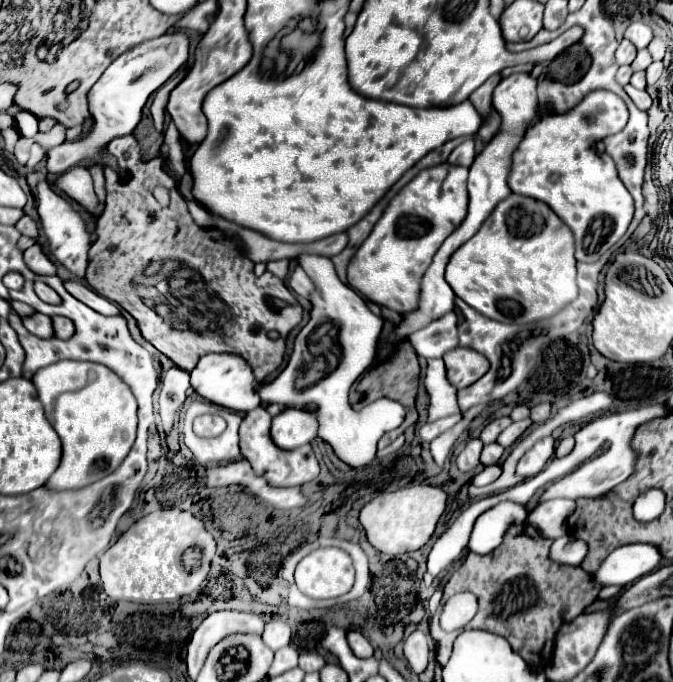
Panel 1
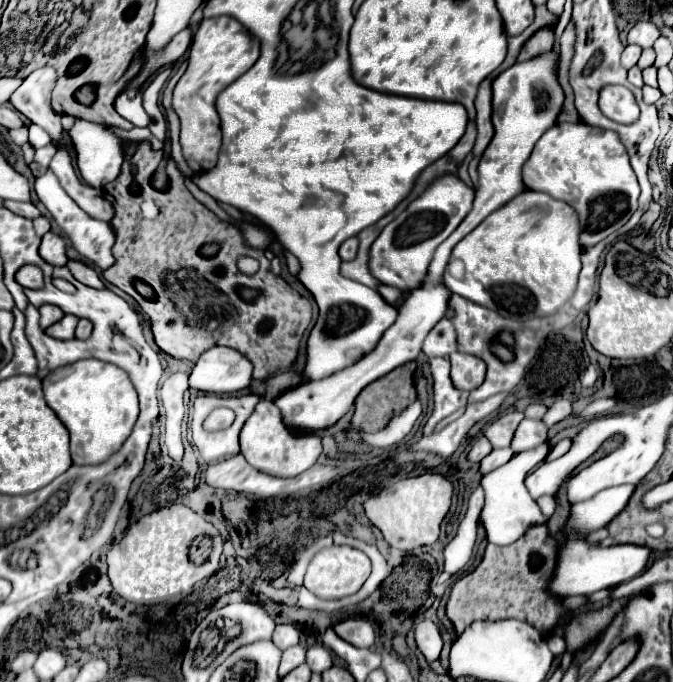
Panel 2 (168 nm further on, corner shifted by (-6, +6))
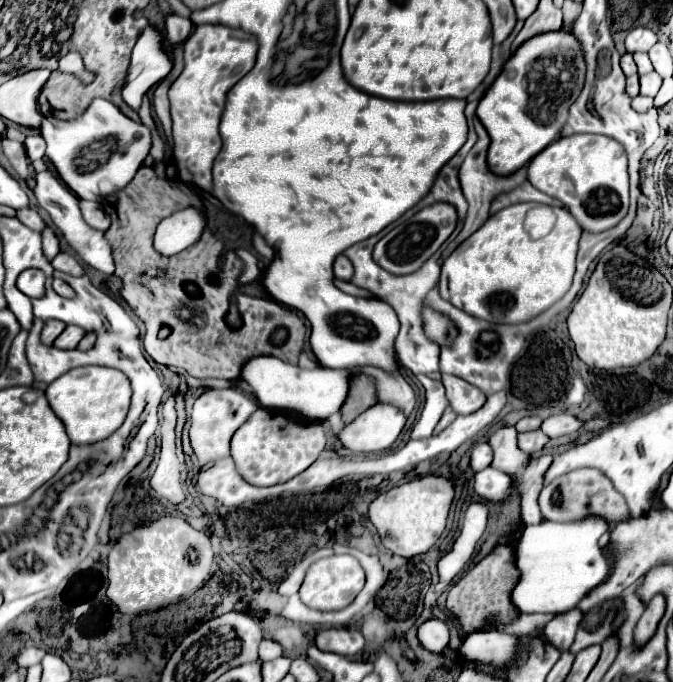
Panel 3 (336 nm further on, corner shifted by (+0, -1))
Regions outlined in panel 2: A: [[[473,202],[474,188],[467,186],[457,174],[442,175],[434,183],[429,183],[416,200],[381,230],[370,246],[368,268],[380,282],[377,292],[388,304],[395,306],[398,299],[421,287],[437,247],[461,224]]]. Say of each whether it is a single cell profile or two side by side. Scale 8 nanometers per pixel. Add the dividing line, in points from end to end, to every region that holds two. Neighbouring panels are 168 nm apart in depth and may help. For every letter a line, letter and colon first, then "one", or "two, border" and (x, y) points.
A: two, border (380, 284), (391, 285), (401, 289), (406, 294)

